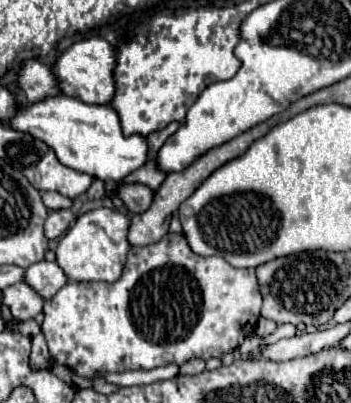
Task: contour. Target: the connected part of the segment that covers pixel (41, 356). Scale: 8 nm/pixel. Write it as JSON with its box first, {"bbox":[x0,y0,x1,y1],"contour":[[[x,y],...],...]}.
{"bbox":[32,334,50,368],"contour":[[[36,334],[32,338],[32,366],[34,368],[46,368],[50,364],[50,354],[48,354],[48,344],[44,340],[44,334]]]}

